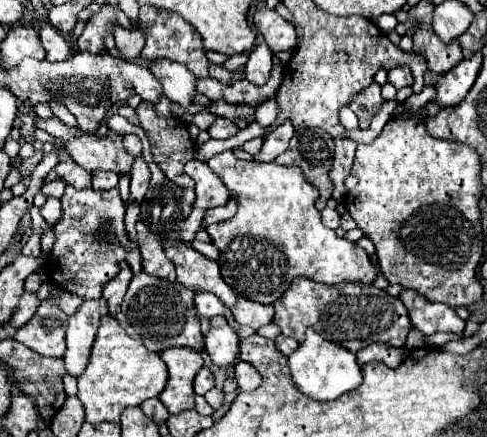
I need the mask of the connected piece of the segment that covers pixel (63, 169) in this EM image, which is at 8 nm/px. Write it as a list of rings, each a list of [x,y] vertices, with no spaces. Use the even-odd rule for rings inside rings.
[[[57,150],[57,156],[59,156],[59,162],[57,162],[55,172],[59,174],[59,178],[65,184],[75,186],[77,190],[85,190],[91,186],[91,172],[87,172],[79,164],[75,164],[65,150]]]

